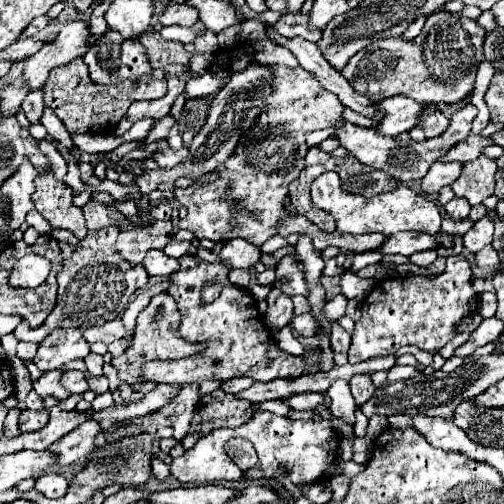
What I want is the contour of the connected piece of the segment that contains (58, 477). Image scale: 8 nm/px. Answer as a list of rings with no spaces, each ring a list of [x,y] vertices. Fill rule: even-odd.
[[[47,472],[47,474],[39,476],[37,484],[35,484],[35,488],[47,498],[63,498],[67,494],[67,486],[69,486],[67,478],[57,472]]]

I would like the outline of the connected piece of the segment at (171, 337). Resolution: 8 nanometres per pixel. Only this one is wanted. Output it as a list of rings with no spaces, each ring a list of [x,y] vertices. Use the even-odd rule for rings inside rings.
[[[157,294],[149,306],[139,314],[137,318],[137,328],[135,328],[135,336],[131,340],[131,346],[125,350],[123,356],[119,356],[117,360],[113,360],[111,364],[119,370],[119,378],[121,382],[129,384],[135,392],[141,390],[143,382],[147,382],[147,378],[143,378],[143,364],[149,362],[149,360],[179,360],[179,358],[189,358],[189,356],[195,356],[199,354],[205,344],[199,344],[199,342],[189,342],[189,340],[181,340],[179,336],[179,322],[181,322],[181,314],[177,310],[177,304],[175,300],[171,300],[171,296],[163,296]]]

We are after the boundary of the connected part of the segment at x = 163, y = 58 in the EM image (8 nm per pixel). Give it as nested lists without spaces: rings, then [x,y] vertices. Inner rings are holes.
[[[153,30],[139,34],[139,42],[145,46],[147,58],[149,58],[153,68],[165,68],[169,64],[181,64],[181,66],[185,66],[185,70],[189,70],[191,52],[187,52],[181,44],[163,40],[161,34],[153,32]]]

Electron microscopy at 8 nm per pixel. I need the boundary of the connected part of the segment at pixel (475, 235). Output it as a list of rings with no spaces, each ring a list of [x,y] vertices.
[[[487,216],[483,220],[475,222],[475,226],[463,236],[463,244],[471,252],[477,252],[491,242],[493,242],[493,220]]]

